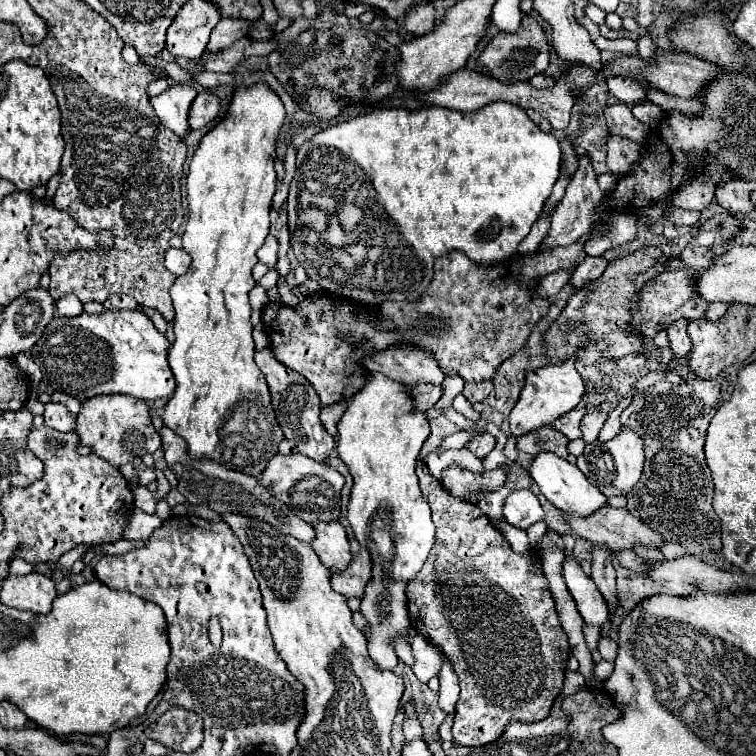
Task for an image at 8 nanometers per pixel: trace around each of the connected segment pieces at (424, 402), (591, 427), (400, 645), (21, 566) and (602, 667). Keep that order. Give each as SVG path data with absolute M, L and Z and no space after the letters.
M418 383L416 387L412 387L412 399L416 403L418 411L426 411L432 405L436 405L436 401L442 397L442 385L432 385L432 383Z
M594 411L594 413L586 413L586 415L584 415L584 419L582 419L582 433L584 433L584 437L582 437L582 439L584 439L586 443L596 441L596 437L598 437L598 433L600 433L606 417L608 417L608 415L602 413L602 411Z
M402 637L394 638L392 645L394 651L396 651L396 655L398 655L406 665L414 665L414 657L412 657L412 653L410 653L410 643L408 643L406 639L402 639Z
M14 559L10 563L10 573L12 575L26 575L26 573L34 573L34 571L36 571L34 565L28 563L28 561L24 561L24 559Z
M600 661L600 663L596 663L596 667L594 667L594 675L596 675L598 681L606 681L606 679L610 677L612 669L614 669L614 663L610 663L610 661Z

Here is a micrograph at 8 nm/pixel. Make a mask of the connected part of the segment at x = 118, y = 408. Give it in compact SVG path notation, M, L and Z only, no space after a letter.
M102 395L86 401L78 413L76 433L80 437L80 445L90 447L94 455L102 457L114 467L132 463L134 459L154 453L160 447L160 435L150 423L148 405L126 395Z

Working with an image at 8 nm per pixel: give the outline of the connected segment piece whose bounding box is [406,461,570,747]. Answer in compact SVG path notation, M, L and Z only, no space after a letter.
M418 461L416 475L420 491L432 509L436 543L424 567L410 585L406 585L408 611L412 627L452 661L454 671L460 677L460 699L456 703L452 725L456 743L464 747L482 747L494 743L512 721L538 723L548 717L554 699L562 691L566 661L570 657L568 637L560 627L550 585L542 575L540 561L514 553L490 519L482 515L476 505L452 497L444 485L430 475L424 461Z

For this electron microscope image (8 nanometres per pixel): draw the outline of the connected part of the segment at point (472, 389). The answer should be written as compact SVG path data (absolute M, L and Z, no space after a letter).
M480 381L480 383L466 383L462 395L472 403L482 403L490 393L492 393L492 381Z

